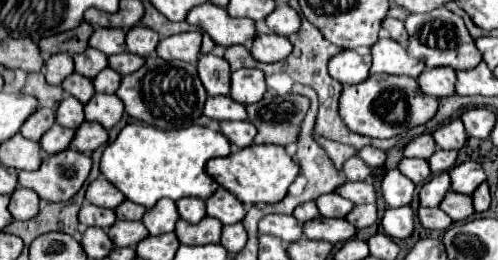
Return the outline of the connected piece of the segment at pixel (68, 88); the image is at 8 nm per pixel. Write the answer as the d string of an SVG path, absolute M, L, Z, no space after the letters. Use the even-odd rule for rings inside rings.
M71 74L69 78L65 78L65 82L61 84L61 88L63 88L65 92L69 92L71 96L75 96L75 98L77 98L79 102L83 102L83 104L89 102L91 96L95 94L91 80L85 78L85 76L81 76L81 74Z

